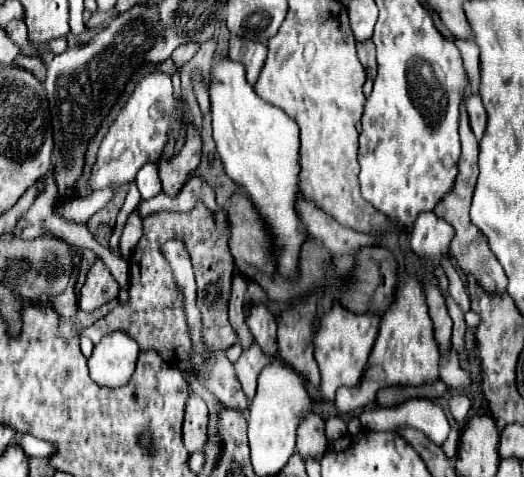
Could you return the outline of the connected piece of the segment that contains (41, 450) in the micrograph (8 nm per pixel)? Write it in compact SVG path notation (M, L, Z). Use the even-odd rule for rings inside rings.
M18 433L16 443L20 443L30 457L44 457L46 459L46 457L52 457L52 453L54 453L54 445L48 445L46 441L40 441L40 439L32 437L30 433Z

